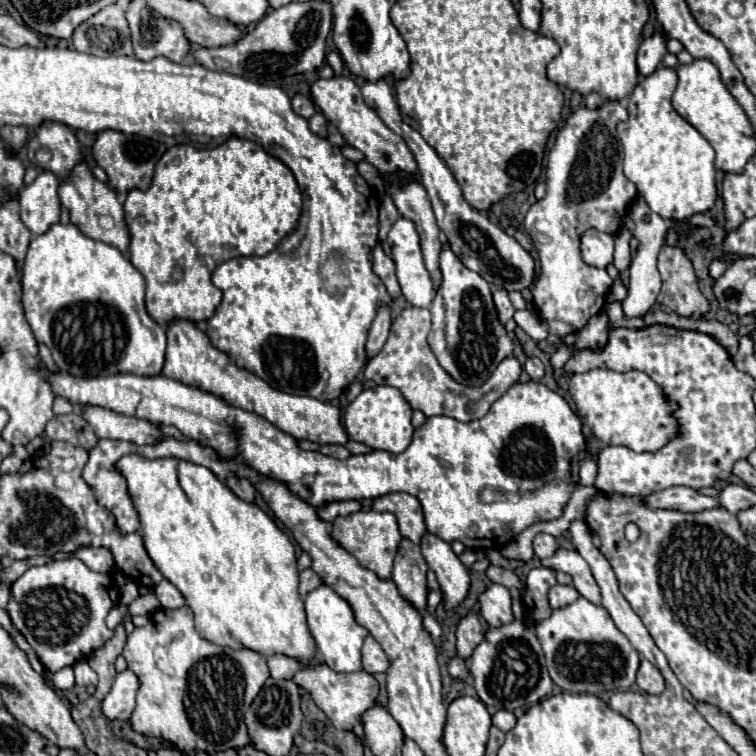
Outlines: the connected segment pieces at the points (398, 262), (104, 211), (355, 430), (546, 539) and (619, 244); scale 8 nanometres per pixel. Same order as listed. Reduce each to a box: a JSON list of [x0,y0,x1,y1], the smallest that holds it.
[[387,218,435,308],[59,162,131,254],[343,386,411,454],[533,534,559,558],[615,232,631,272]]

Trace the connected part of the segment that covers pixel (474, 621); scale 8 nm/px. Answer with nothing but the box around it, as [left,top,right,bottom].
[457,602,485,658]

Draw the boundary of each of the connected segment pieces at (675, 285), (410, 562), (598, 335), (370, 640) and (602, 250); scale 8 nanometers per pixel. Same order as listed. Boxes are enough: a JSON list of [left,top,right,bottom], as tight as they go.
[[657,246,709,316],[391,538,429,612],[563,312,607,350],[361,636,389,674],[581,230,613,268]]

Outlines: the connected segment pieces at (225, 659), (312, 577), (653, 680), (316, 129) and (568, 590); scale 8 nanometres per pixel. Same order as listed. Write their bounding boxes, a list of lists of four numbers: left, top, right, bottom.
[[123,606,269,754],[299,568,321,598],[637,658,665,694],[309,112,327,138],[549,584,579,608]]

